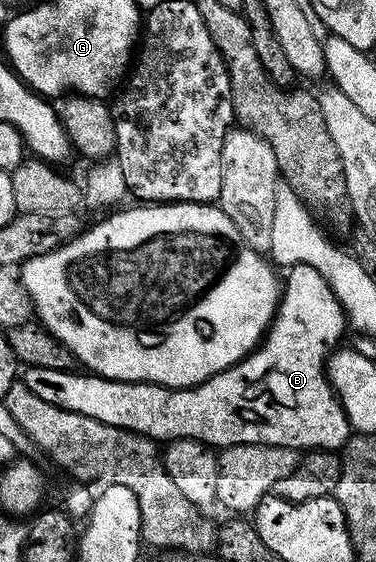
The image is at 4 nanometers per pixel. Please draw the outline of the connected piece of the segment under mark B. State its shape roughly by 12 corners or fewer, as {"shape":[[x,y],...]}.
{"shape":[[285,272],[250,354],[195,387],[26,367],[40,401],[155,441],[337,452],[346,314]]}

